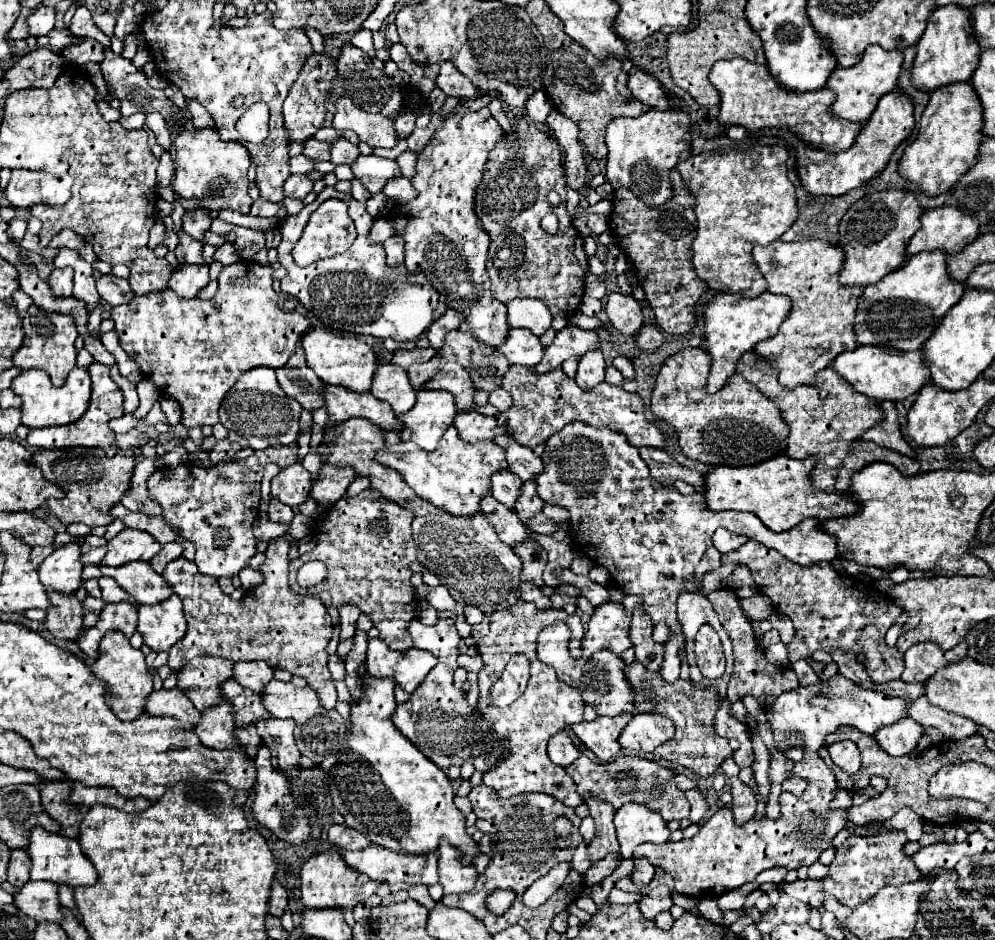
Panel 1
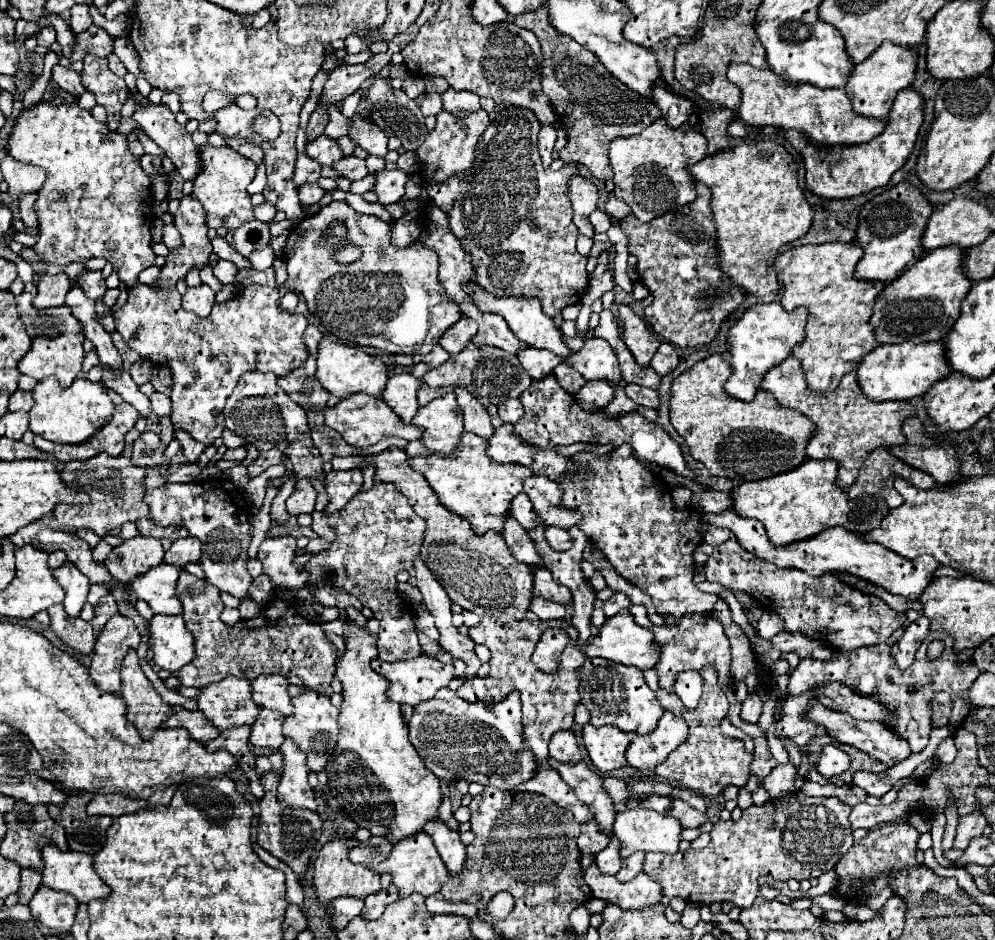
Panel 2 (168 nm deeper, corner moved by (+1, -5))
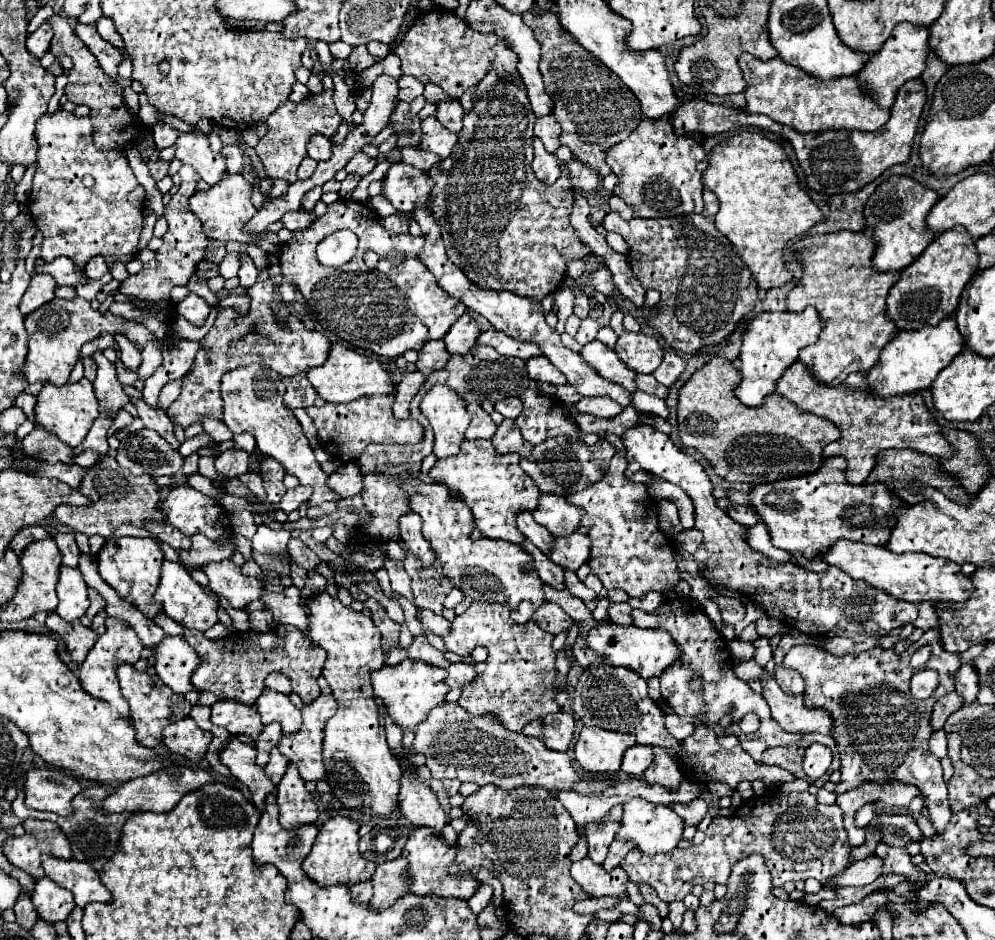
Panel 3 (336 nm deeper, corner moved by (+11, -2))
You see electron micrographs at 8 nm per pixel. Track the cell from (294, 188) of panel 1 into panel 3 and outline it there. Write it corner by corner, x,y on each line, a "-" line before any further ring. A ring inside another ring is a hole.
314,187
314,189
310,189
310,191
302,197
302,207
304,207
306,211
312,211
314,205
316,205
316,201
320,199
320,195
322,195
322,187

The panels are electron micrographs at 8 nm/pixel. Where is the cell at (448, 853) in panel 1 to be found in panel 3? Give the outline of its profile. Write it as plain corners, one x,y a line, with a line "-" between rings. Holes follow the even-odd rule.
402,765
402,769
404,779
400,787
400,811
412,825
426,825
438,837
442,837
442,829
446,825
446,813
440,807
434,791
428,785
418,783
416,777
412,777
406,771
406,765

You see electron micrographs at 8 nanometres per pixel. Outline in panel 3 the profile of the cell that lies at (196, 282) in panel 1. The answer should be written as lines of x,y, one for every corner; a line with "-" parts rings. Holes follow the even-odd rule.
188,293
178,305
176,305
176,311
186,317
192,325
204,325
208,313
210,313
210,305
200,297
200,295
194,295
194,293

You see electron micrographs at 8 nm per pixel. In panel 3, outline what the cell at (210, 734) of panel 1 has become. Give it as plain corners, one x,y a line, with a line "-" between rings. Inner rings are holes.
230,735
226,747
220,751
220,761
238,781
250,789
256,809
264,811
264,799
268,793
274,793
274,785
264,769
256,763
256,749
242,743
238,735

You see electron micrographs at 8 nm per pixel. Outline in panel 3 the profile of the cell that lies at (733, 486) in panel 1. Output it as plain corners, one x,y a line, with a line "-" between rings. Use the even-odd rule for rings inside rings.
842,457
824,459
816,473
780,479
754,487
746,501
756,517
768,527
772,545
788,551
802,553
808,561
818,557
838,539
886,545
890,529
894,527
894,509
904,503
894,497
882,483
850,485
844,479
846,461

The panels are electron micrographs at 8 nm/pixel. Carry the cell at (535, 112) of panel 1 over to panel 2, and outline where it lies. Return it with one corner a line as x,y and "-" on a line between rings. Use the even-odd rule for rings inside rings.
542,126
540,136
538,136
538,150
540,150
540,158
542,158
544,166
550,166
550,162
552,162
554,142
556,142
556,128

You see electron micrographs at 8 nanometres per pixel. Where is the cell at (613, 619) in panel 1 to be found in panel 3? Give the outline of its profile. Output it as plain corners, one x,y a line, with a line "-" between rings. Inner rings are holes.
600,621
596,627
592,627
588,631
588,637
586,637
586,643
590,649
594,649
600,657
608,659
614,667
622,665
622,667
628,667
628,669
634,669
638,671
644,679
650,679
650,677
660,677
662,671
672,665
678,655
680,655
680,649
678,645
672,641
672,637
662,631
662,629
638,629
634,625
616,625
612,621

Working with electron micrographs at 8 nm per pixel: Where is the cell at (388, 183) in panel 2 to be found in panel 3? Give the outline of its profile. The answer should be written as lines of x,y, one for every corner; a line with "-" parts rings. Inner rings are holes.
394,163
388,173
382,179
382,195
398,209
398,211
412,211
416,205
426,207
428,205
428,193
432,189
432,183
426,179
426,173
420,169
414,169
406,163

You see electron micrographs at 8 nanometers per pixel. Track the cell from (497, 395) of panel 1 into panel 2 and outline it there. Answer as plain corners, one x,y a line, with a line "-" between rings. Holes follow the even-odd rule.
508,398
504,404
498,406
498,416
504,422
516,424
524,416
524,406
522,406
522,402
518,398

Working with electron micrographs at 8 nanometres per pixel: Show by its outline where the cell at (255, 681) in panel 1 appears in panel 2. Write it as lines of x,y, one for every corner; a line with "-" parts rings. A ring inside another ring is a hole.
278,674
258,676
250,684
254,690
254,702
258,706
282,712
284,716
294,714
292,698
288,694
288,680
284,676
278,676

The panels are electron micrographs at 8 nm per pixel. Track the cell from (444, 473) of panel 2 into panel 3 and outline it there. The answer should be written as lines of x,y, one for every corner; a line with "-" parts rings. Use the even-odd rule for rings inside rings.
462,441
460,453
456,457
438,459
436,465
428,471
428,477
456,491
460,499
472,509
474,515
474,533
472,539
504,539
510,543
524,541
524,535
516,527
514,513
530,511
538,505
540,491
534,481
520,469
518,455
498,455
492,449
490,441

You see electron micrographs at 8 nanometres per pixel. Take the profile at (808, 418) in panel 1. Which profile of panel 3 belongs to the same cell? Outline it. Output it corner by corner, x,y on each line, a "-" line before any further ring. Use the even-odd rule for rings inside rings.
796,361
782,373
780,381
776,381
776,393
792,401
802,411
830,419
840,429
840,439
824,447
824,457
832,455
844,457
848,463
846,479
850,483
862,483
876,465
874,459
876,453
884,449
914,449
944,459
954,455
954,449
940,435
940,429
934,417
928,413
920,395
900,395
892,399
880,399
878,395
872,393
872,389
866,385
860,373
852,373
844,379
844,383
828,387
814,381
806,365

